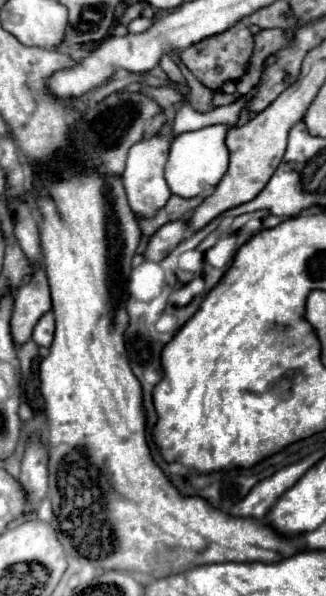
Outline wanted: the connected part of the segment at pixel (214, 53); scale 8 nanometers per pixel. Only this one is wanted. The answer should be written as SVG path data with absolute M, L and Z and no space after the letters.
M238 22L236 26L228 28L226 32L204 38L202 42L190 46L188 50L182 50L180 60L204 86L220 90L224 82L228 82L228 80L236 82L244 74L248 60L252 56L252 50L254 50L254 36L242 22Z

